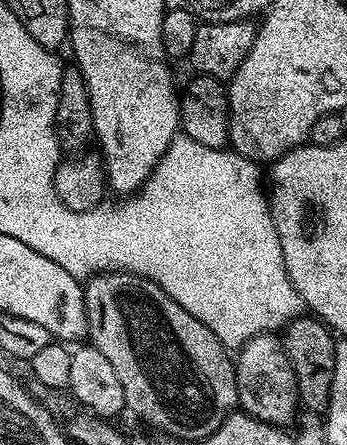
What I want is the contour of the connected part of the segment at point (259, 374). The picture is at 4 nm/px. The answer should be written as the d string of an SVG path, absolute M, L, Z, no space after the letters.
M270 333L249 339L238 350L234 362L237 395L242 412L270 425L290 426L296 420L297 410L300 408L299 392L291 361L283 350L282 340Z

